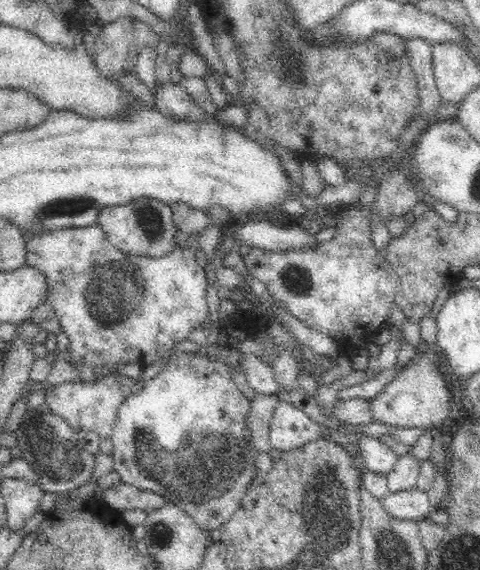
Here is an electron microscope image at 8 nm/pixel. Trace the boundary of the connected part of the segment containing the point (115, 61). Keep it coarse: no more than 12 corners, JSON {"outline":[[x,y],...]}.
{"outline":[[122,17],[95,39],[104,77],[134,72],[134,50],[160,37],[142,20]]}

